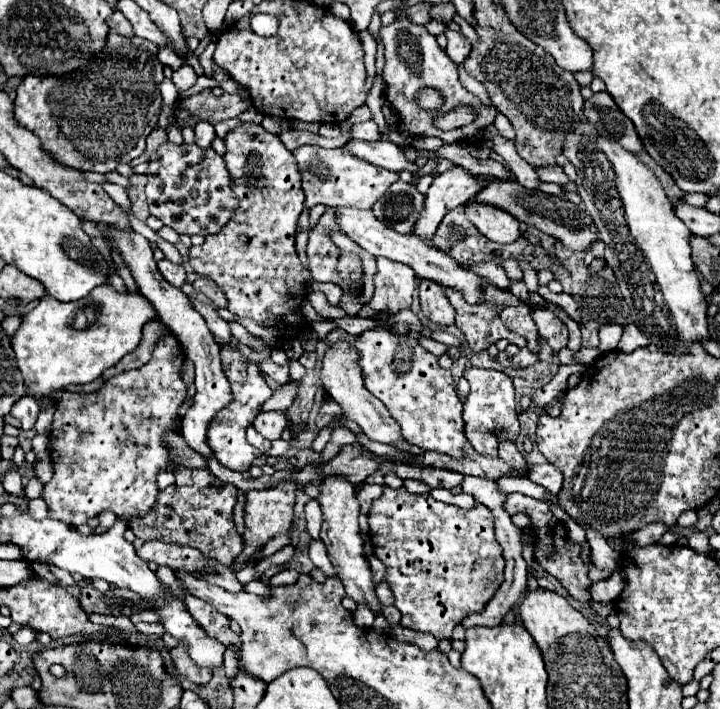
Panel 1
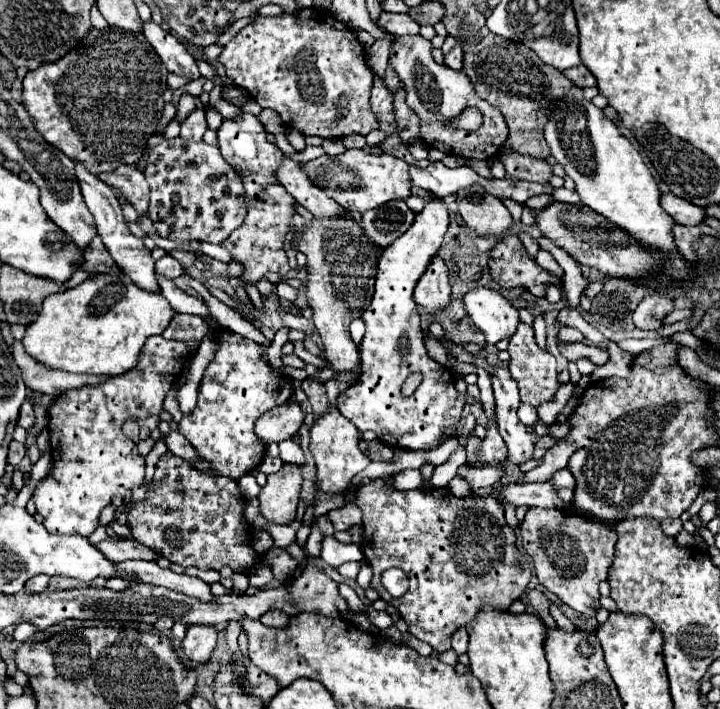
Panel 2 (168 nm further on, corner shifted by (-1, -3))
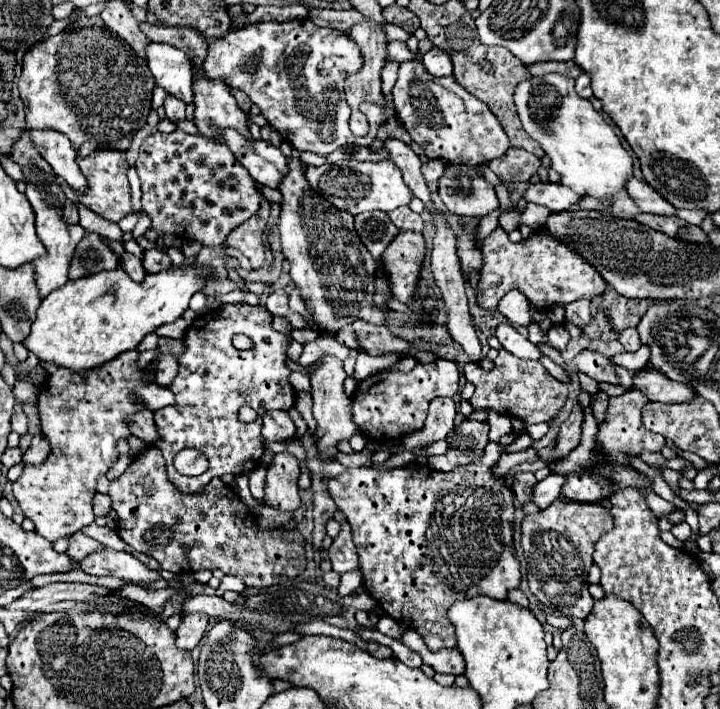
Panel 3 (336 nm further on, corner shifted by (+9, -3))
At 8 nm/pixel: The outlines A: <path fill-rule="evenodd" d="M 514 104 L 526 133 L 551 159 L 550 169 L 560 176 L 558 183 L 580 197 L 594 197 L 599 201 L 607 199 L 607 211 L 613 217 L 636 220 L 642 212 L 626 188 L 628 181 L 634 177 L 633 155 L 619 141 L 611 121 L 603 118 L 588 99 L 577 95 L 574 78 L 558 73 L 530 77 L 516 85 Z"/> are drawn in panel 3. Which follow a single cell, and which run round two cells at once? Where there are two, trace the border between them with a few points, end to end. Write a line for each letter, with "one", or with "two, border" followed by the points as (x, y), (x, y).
A: one

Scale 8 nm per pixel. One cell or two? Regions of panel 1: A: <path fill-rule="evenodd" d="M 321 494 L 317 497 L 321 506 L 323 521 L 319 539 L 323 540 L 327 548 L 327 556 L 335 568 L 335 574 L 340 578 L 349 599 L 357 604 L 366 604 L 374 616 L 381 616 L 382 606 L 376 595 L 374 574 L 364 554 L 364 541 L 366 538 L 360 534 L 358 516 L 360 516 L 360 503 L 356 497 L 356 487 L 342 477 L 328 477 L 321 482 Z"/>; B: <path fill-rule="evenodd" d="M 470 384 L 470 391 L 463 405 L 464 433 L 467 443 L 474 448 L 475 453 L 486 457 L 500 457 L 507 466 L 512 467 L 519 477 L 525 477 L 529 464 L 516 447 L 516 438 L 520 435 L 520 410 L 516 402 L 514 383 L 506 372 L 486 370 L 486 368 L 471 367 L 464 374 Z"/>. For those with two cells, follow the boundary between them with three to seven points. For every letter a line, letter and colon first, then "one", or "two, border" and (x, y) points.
A: one
B: two, border (514, 443), (509, 440), (503, 440), (497, 446), (499, 456)

